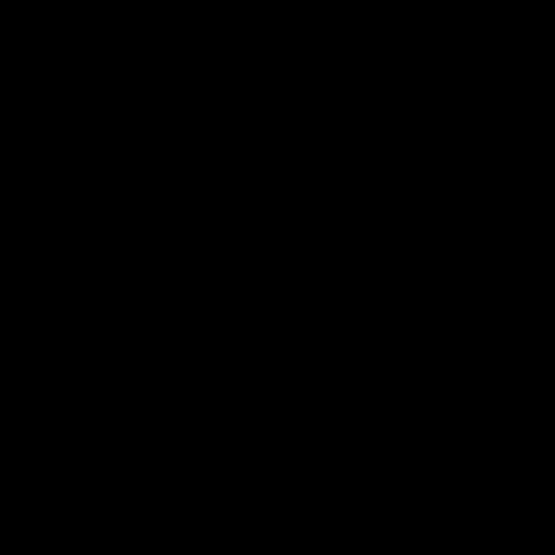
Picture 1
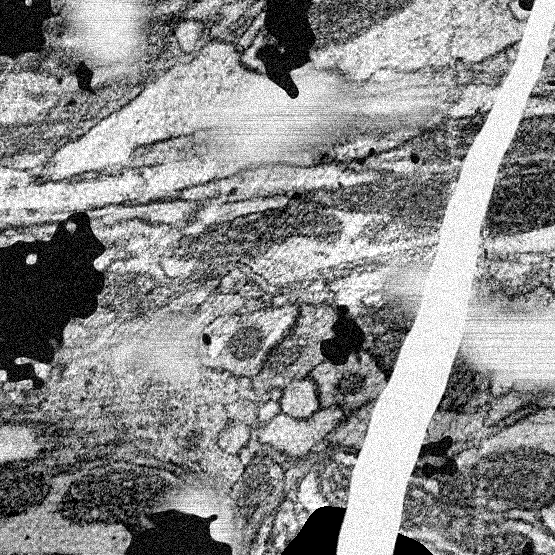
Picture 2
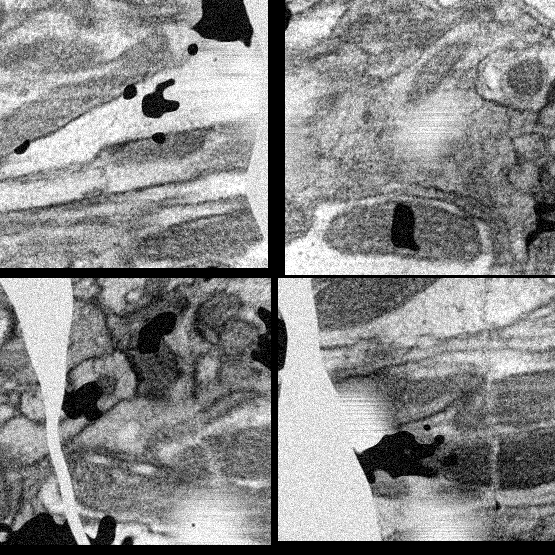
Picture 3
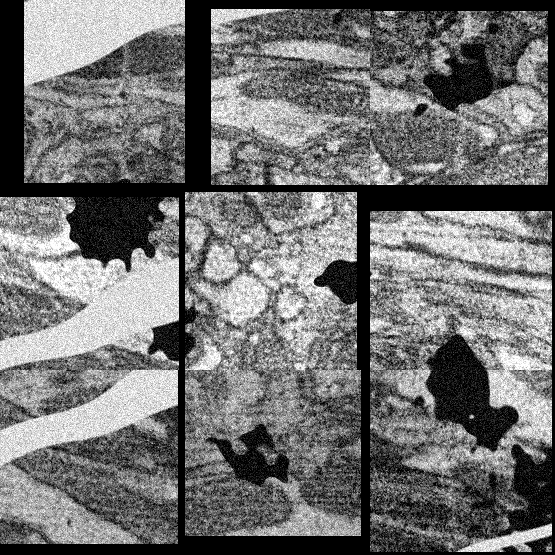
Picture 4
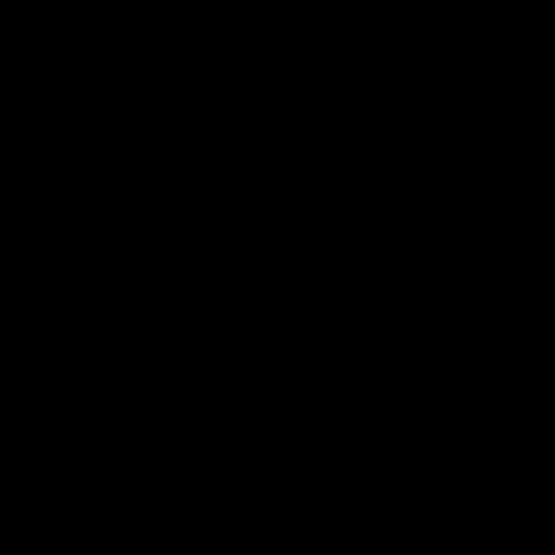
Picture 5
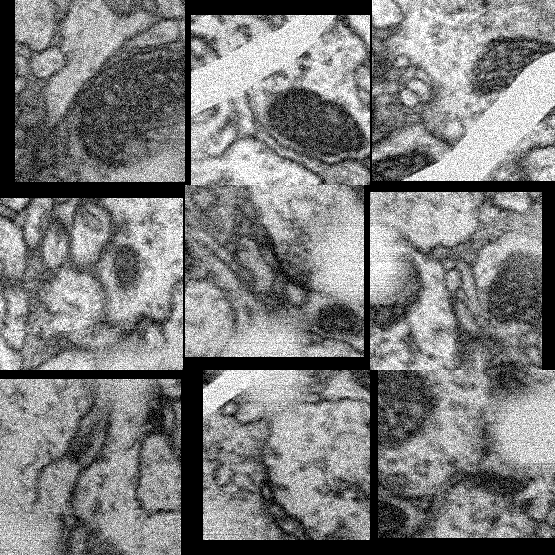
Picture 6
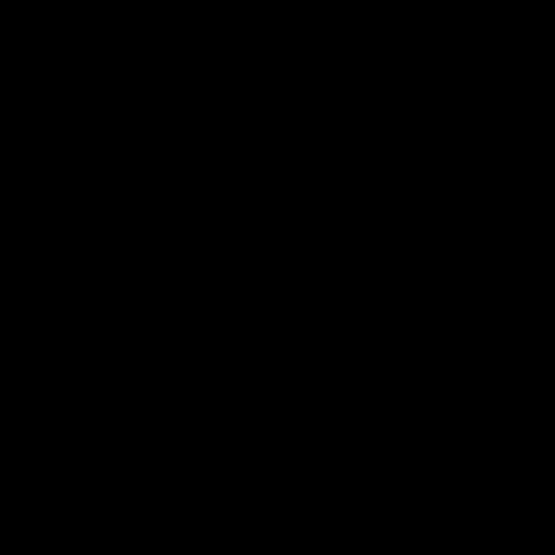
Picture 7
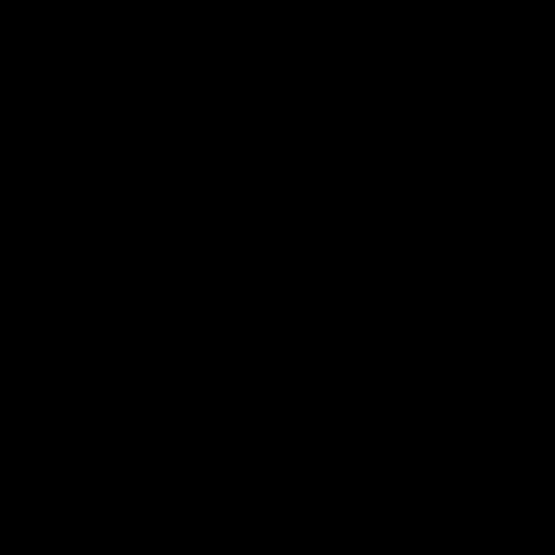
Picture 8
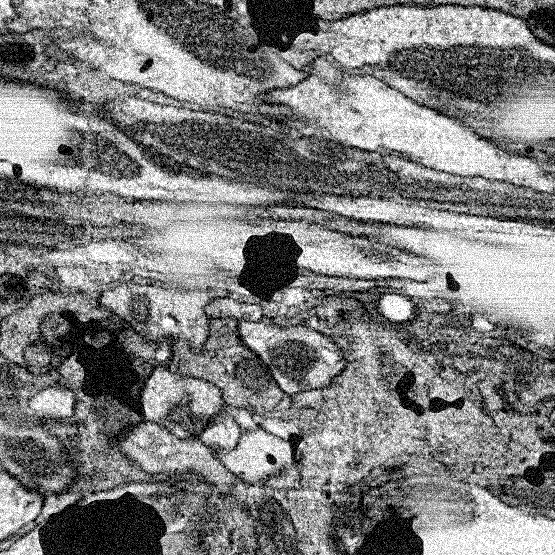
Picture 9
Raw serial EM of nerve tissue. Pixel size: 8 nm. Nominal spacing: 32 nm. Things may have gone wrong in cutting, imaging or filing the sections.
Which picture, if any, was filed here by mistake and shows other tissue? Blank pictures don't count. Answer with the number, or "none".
6

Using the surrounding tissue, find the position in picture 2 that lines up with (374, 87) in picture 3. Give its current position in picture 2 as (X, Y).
(94, 359)

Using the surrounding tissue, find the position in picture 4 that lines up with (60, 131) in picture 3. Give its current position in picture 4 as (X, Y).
(90, 513)

